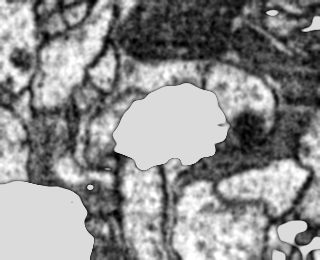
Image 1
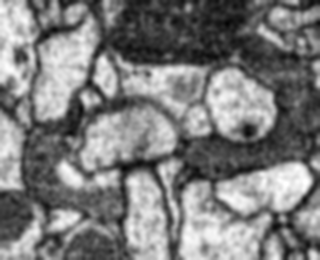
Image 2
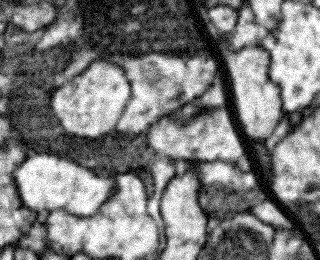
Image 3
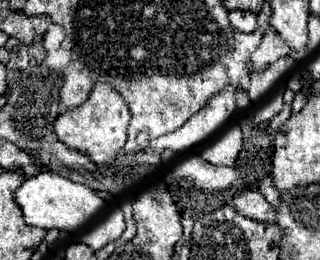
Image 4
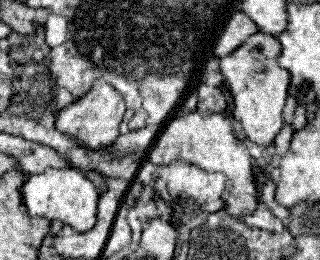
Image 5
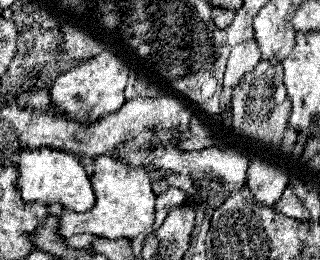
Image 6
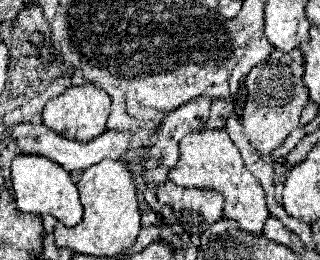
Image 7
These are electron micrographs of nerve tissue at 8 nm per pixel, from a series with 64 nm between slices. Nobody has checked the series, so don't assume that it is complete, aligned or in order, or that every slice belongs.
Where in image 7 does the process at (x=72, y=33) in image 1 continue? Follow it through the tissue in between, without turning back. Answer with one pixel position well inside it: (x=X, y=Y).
(x=277, y=94)

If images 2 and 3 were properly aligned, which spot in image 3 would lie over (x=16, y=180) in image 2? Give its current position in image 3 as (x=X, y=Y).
(x=282, y=186)

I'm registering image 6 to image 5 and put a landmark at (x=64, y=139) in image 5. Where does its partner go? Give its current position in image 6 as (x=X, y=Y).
(x=58, y=110)

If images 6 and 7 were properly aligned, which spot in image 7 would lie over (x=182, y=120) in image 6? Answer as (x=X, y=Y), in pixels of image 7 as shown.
(x=170, y=140)

